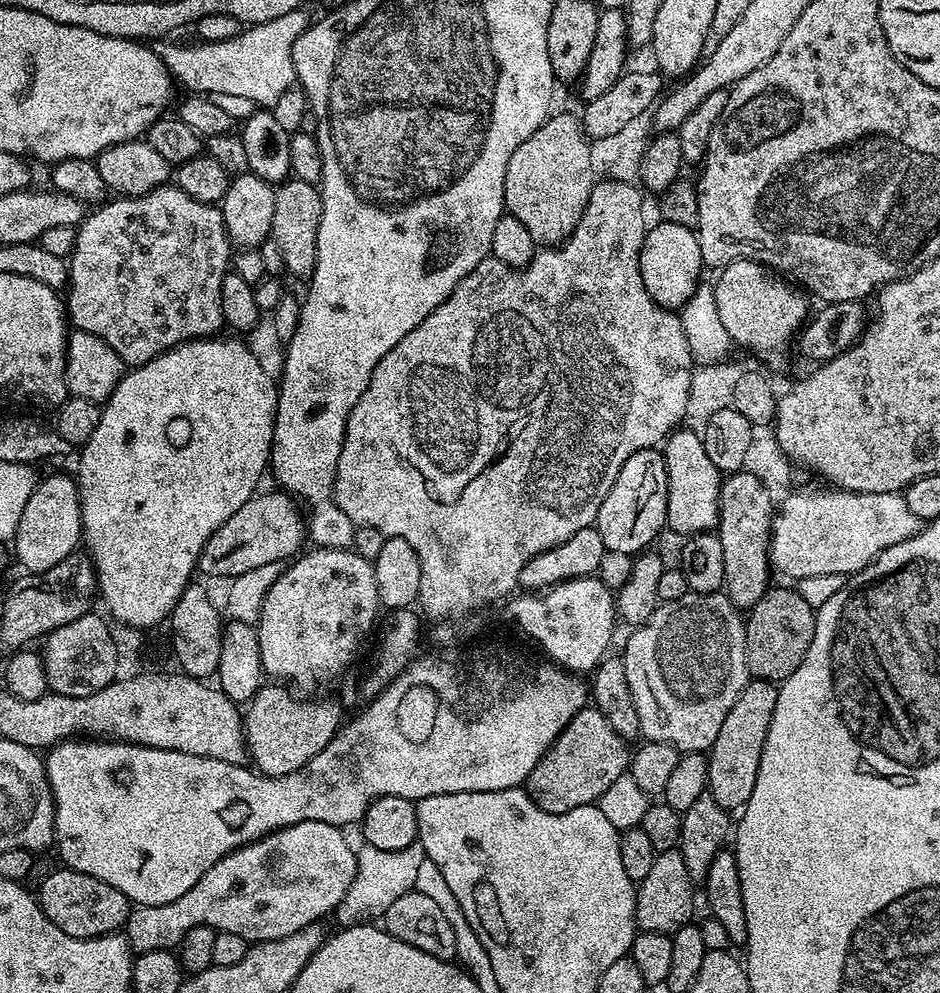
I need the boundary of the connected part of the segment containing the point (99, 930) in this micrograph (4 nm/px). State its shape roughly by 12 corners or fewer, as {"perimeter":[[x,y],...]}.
{"perimeter":[[67,866],[41,882],[38,903],[79,940],[119,933],[122,890]]}

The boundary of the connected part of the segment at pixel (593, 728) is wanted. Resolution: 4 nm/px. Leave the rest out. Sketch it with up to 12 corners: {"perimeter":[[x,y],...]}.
{"perimeter":[[595,706],[570,718],[526,791],[547,812],[596,804],[630,744]]}

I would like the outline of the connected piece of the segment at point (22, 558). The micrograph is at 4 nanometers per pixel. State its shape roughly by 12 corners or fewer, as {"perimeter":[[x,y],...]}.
{"perimeter":[[71,475],[37,483],[22,510],[14,560],[45,572],[82,544]]}

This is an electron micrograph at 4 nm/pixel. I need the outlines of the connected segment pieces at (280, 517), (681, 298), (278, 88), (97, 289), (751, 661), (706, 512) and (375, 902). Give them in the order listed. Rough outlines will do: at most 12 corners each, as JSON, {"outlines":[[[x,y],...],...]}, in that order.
{"outlines":[[[289,493],[252,495],[200,555],[208,576],[241,576],[301,551]],[[656,222],[640,247],[642,282],[679,310],[701,283],[693,229]],[[307,11],[154,51],[192,94],[271,106]],[[181,188],[76,228],[66,315],[137,368],[225,327],[230,241]],[[795,587],[747,609],[746,666],[783,682],[814,642],[816,609]],[[701,433],[662,451],[667,527],[687,538],[719,525],[722,473]],[[363,845],[339,927],[381,917],[414,890],[425,858]]]}

